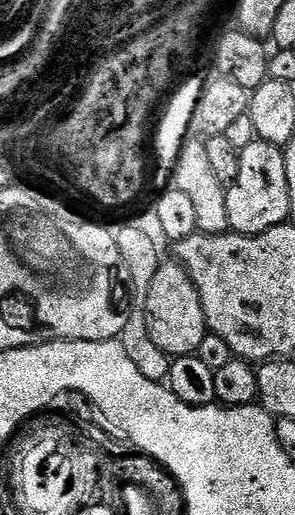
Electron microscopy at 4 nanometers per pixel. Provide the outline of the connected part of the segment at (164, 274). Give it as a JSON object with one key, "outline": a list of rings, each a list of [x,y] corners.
{"outline":[[[174,260],[164,261],[145,292],[147,306],[147,327],[149,336],[161,352],[172,356],[191,356],[197,348],[201,348],[201,340],[208,334],[205,312],[201,304],[201,296],[188,276],[187,270]]]}

